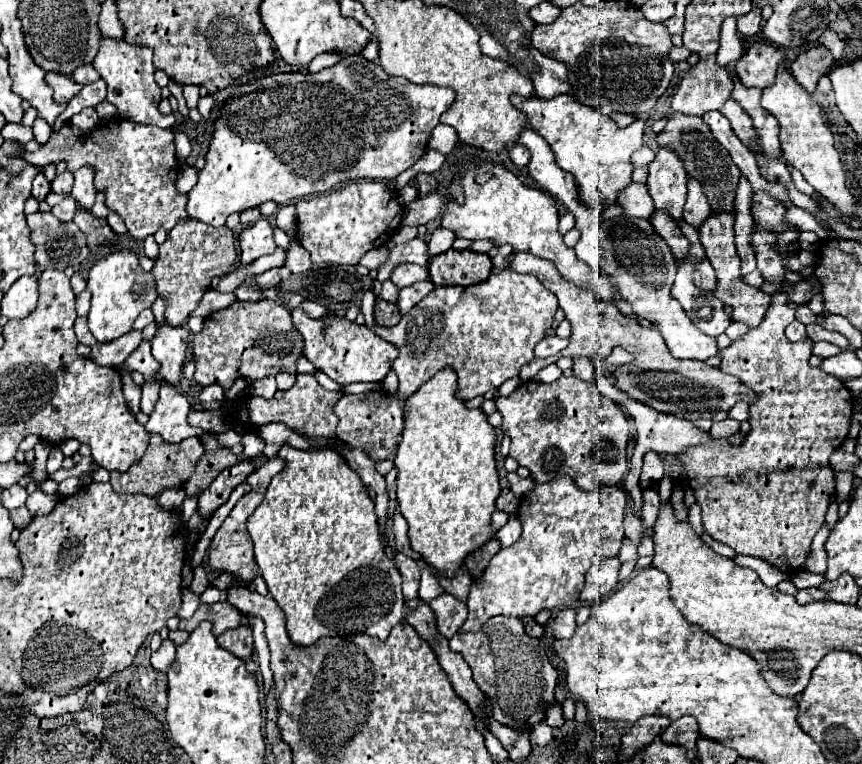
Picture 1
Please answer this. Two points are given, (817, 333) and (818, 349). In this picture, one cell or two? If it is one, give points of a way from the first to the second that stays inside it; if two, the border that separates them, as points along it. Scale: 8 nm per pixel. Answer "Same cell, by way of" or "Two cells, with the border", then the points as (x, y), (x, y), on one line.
Two cells, with the border (814, 342), (828, 341), (829, 343), (834, 343), (835, 345), (838, 345), (842, 350)

